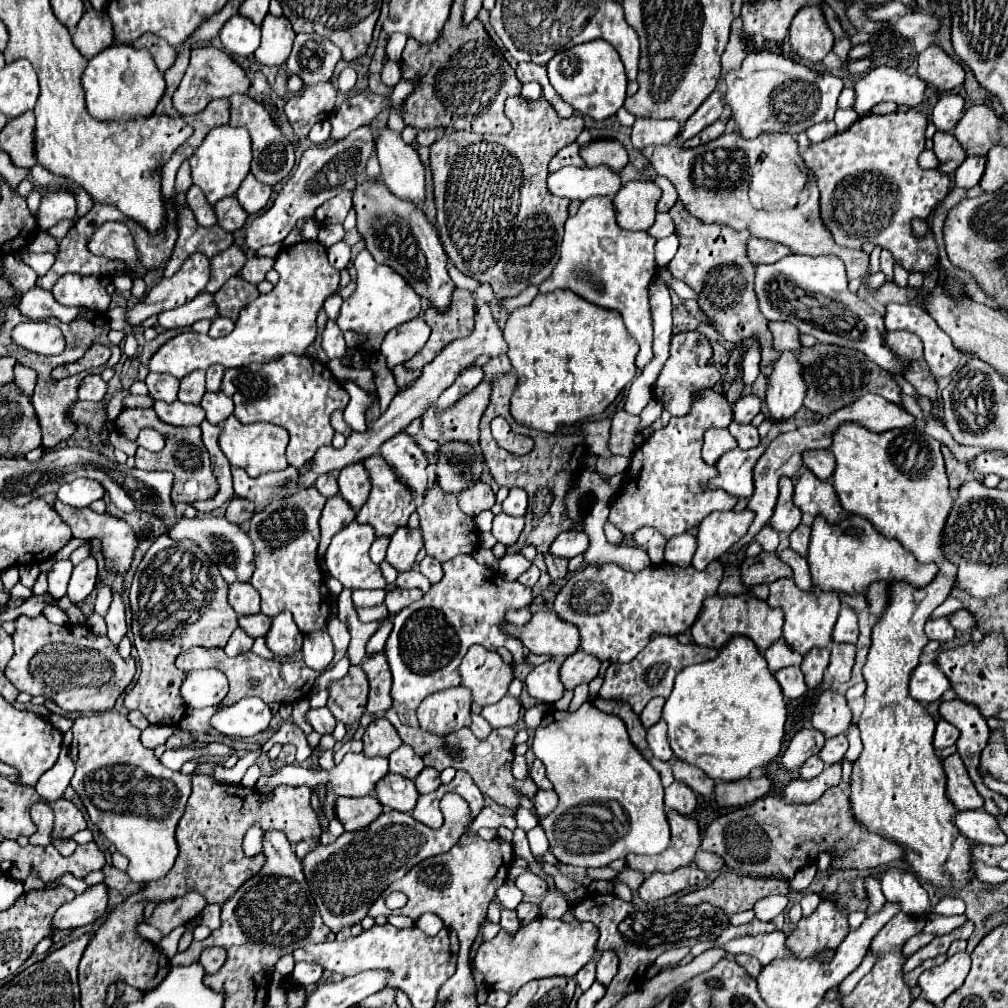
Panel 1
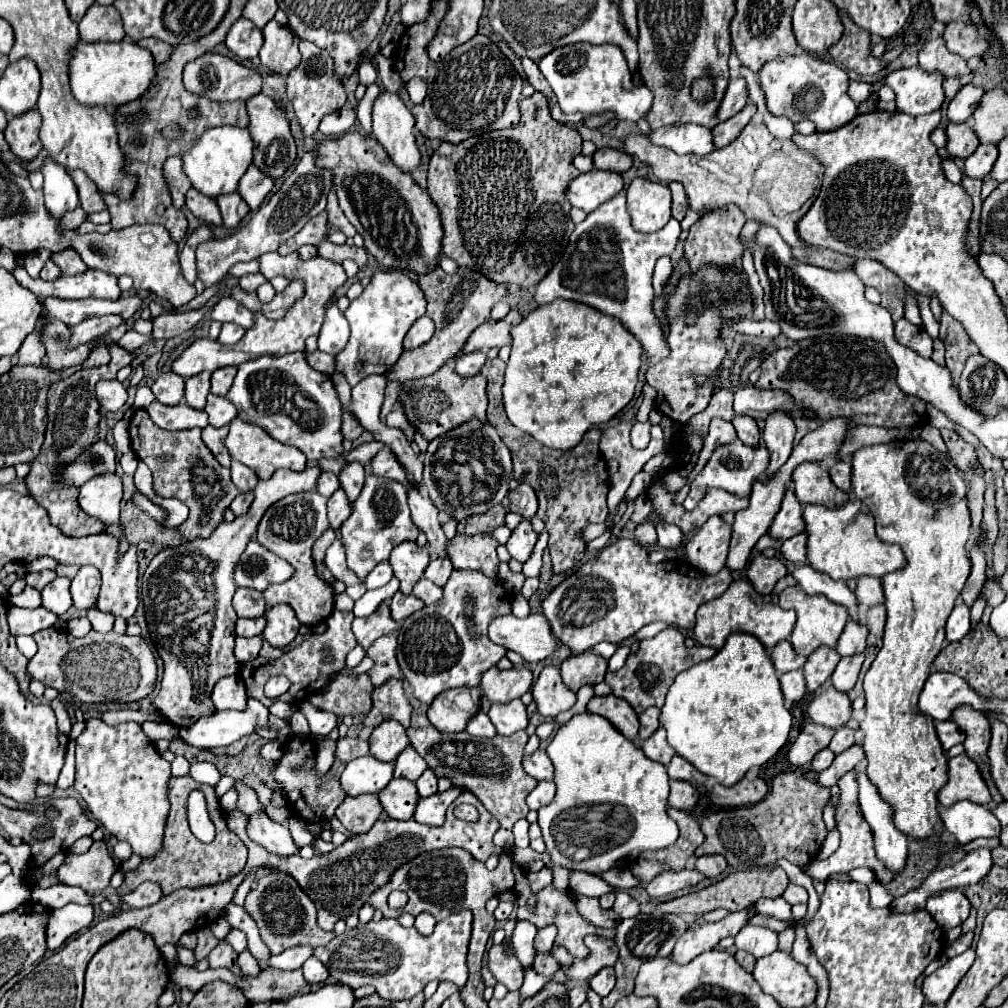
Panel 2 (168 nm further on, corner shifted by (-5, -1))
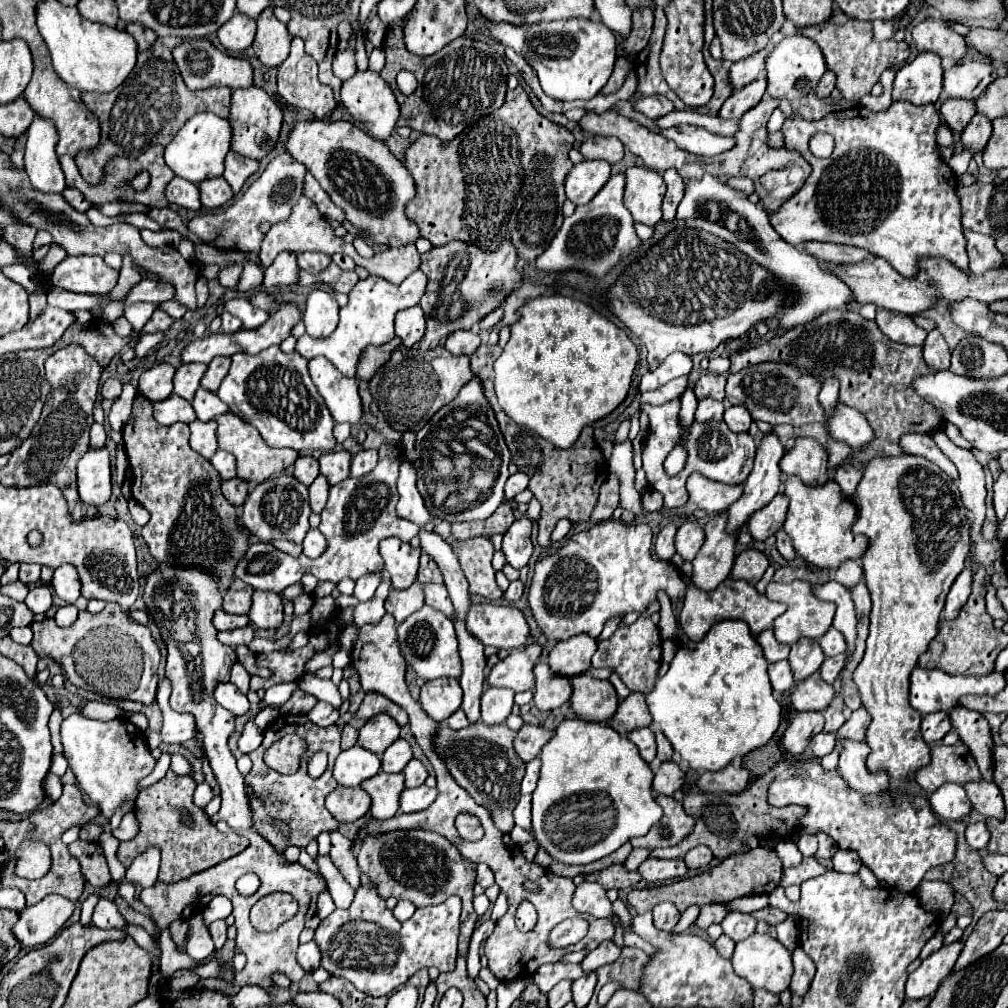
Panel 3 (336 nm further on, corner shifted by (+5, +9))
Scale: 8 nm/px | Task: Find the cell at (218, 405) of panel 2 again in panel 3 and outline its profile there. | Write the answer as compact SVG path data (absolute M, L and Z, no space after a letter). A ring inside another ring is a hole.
M198 389L196 395L194 395L194 401L192 401L192 407L198 415L200 421L210 421L210 419L216 419L220 417L222 413L228 411L228 407L220 401L220 397L212 391L206 391L206 389Z

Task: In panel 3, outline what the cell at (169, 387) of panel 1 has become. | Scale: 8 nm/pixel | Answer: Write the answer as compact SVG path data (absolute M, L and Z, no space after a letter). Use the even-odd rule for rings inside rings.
M160 363L154 365L152 369L144 371L140 375L140 395L148 397L150 401L162 401L172 395L172 377L174 377L174 367L170 363Z

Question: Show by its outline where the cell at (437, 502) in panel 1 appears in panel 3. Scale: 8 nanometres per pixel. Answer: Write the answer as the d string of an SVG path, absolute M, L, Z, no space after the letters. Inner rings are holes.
M450 523L436 525L436 531L450 543L454 553L460 559L462 571L468 577L470 583L470 593L484 595L490 599L500 599L504 593L498 589L494 581L494 567L492 567L492 555L494 547L490 539L486 537L472 537L472 539L454 539L450 533Z

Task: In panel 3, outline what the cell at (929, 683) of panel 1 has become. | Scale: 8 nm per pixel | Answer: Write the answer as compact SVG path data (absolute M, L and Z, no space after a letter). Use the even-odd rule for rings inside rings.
M916 667L910 677L910 705L920 713L928 715L934 711L950 711L958 705L960 697L964 695L998 695L1006 687L1004 673L990 673L984 677L962 677L962 675L948 675L940 669L922 669Z

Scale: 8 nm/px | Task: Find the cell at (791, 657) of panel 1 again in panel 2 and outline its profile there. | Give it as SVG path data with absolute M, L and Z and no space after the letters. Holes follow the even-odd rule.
M780 641L774 649L772 649L772 663L776 667L776 673L782 675L782 673L788 673L788 671L794 671L794 669L802 669L804 665L804 657L796 655L790 641Z

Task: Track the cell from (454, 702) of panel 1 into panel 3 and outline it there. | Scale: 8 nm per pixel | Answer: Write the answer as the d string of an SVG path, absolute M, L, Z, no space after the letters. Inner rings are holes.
M442 677L426 681L422 685L420 705L434 721L446 721L462 705L462 687L458 679Z

